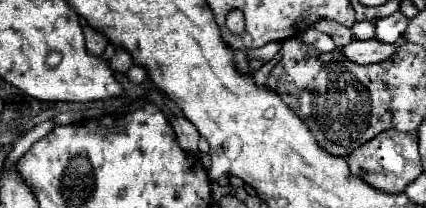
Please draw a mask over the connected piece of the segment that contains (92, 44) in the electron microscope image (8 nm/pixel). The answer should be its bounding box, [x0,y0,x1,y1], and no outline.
[84,26,108,56]

